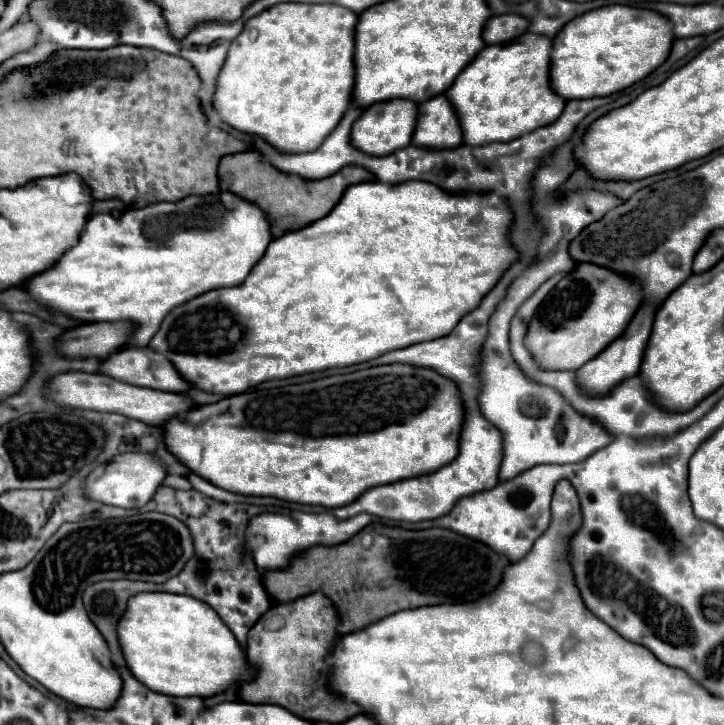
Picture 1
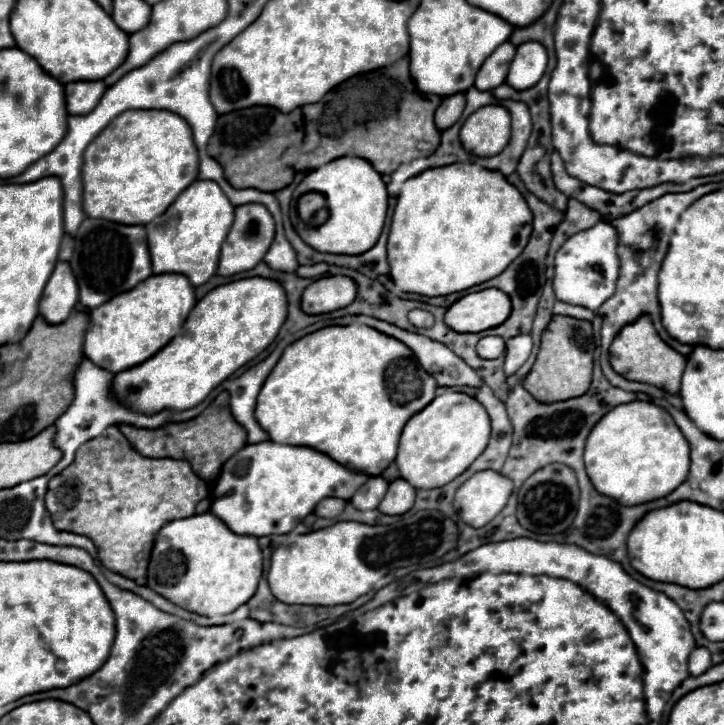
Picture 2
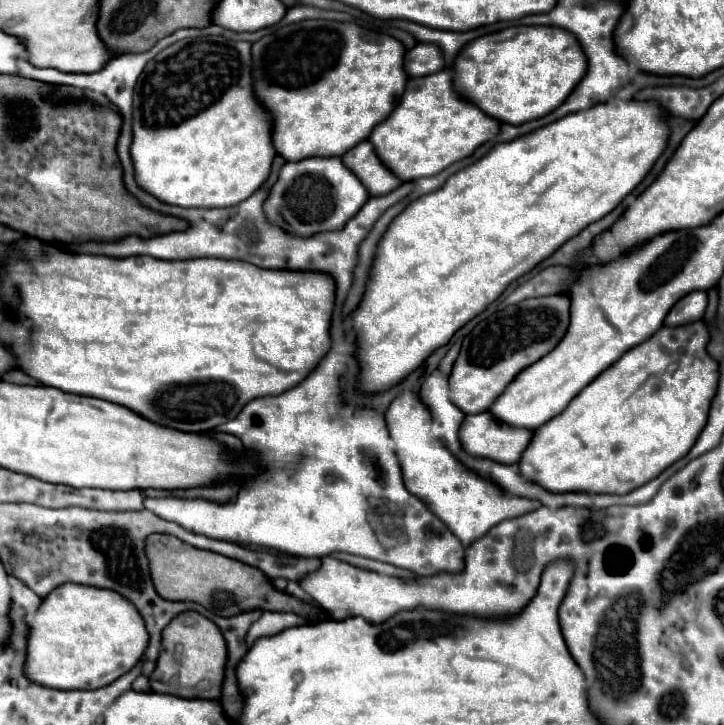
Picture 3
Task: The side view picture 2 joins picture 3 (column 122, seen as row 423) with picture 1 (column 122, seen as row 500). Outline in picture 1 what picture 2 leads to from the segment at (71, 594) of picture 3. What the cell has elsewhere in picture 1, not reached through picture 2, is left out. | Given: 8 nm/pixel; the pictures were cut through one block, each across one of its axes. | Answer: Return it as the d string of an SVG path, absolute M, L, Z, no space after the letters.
M170 592L136 594L136 598L130 598L128 610L118 622L118 634L132 674L150 690L168 696L210 698L254 676L232 630L228 630L208 604L192 596Z

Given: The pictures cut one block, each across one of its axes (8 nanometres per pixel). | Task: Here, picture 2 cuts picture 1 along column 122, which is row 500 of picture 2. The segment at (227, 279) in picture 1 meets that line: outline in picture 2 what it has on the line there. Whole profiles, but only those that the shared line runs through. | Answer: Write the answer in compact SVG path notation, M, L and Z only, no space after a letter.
M276 442L250 444L224 462L214 486L210 512L240 536L248 534L260 538L286 534L314 512L318 500L330 496L350 500L368 478L370 476L346 470L312 448L284 446Z

